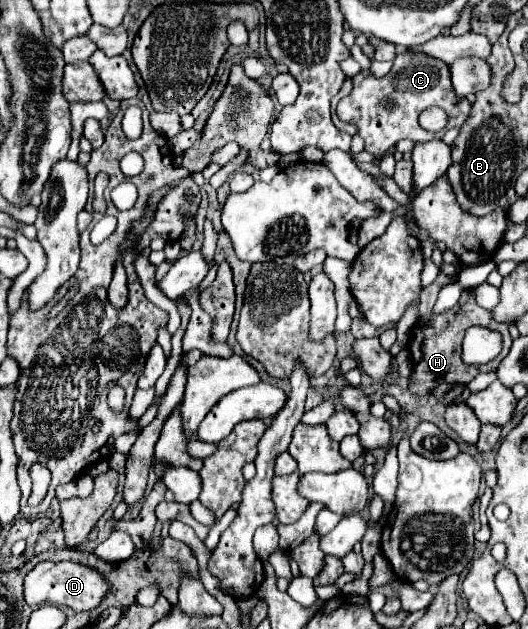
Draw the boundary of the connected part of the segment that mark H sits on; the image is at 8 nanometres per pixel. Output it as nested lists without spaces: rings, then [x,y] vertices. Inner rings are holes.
[[[439,273],[439,277],[421,291],[421,303],[419,303],[419,319],[417,323],[421,325],[419,333],[423,333],[423,343],[421,343],[421,349],[415,349],[415,339],[411,339],[409,343],[409,349],[413,353],[413,383],[409,385],[409,391],[411,393],[417,393],[419,397],[423,395],[431,395],[441,383],[461,383],[461,385],[467,385],[475,375],[479,375],[479,367],[477,365],[465,365],[463,359],[461,359],[461,343],[463,343],[463,337],[465,337],[465,329],[469,327],[485,327],[485,329],[491,329],[491,331],[499,331],[503,335],[503,349],[499,353],[499,359],[503,359],[503,355],[509,353],[509,347],[511,347],[511,337],[509,337],[509,331],[507,331],[507,323],[501,323],[497,325],[497,321],[493,321],[491,313],[477,307],[475,299],[463,291],[461,293],[461,299],[459,303],[445,311],[443,315],[437,315],[437,317],[431,317],[429,311],[435,303],[435,297],[439,293],[439,289],[443,285],[451,283],[449,277],[445,273]]]

